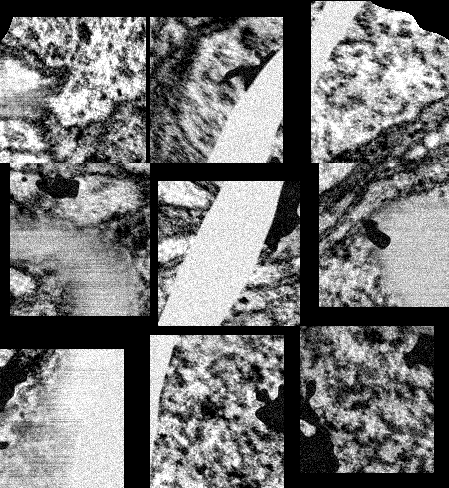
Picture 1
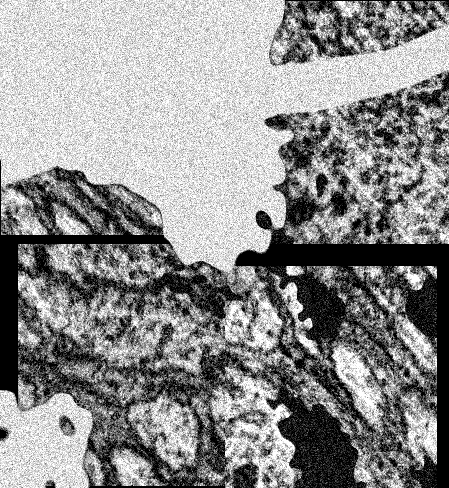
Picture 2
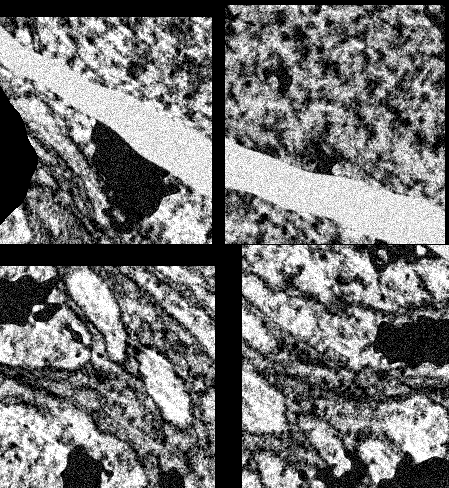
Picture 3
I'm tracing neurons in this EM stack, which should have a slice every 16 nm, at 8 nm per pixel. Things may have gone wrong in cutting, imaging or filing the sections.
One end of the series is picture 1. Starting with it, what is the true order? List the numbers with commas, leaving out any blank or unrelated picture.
1, 3, 2

